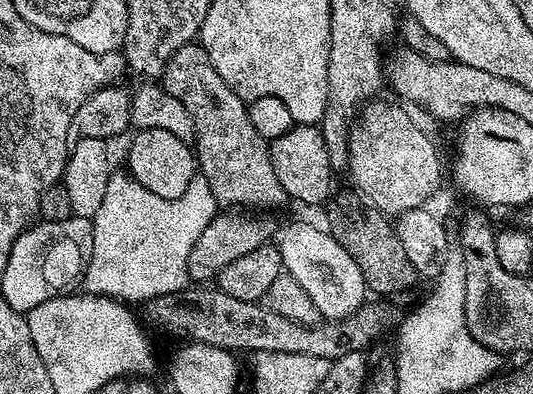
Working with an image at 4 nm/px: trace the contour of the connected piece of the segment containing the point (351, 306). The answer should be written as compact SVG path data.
M295 222L284 232L283 239L278 239L277 245L283 257L284 271L293 275L297 284L309 292L324 319L344 318L363 305L368 289L361 268L326 229L318 230L307 222Z

